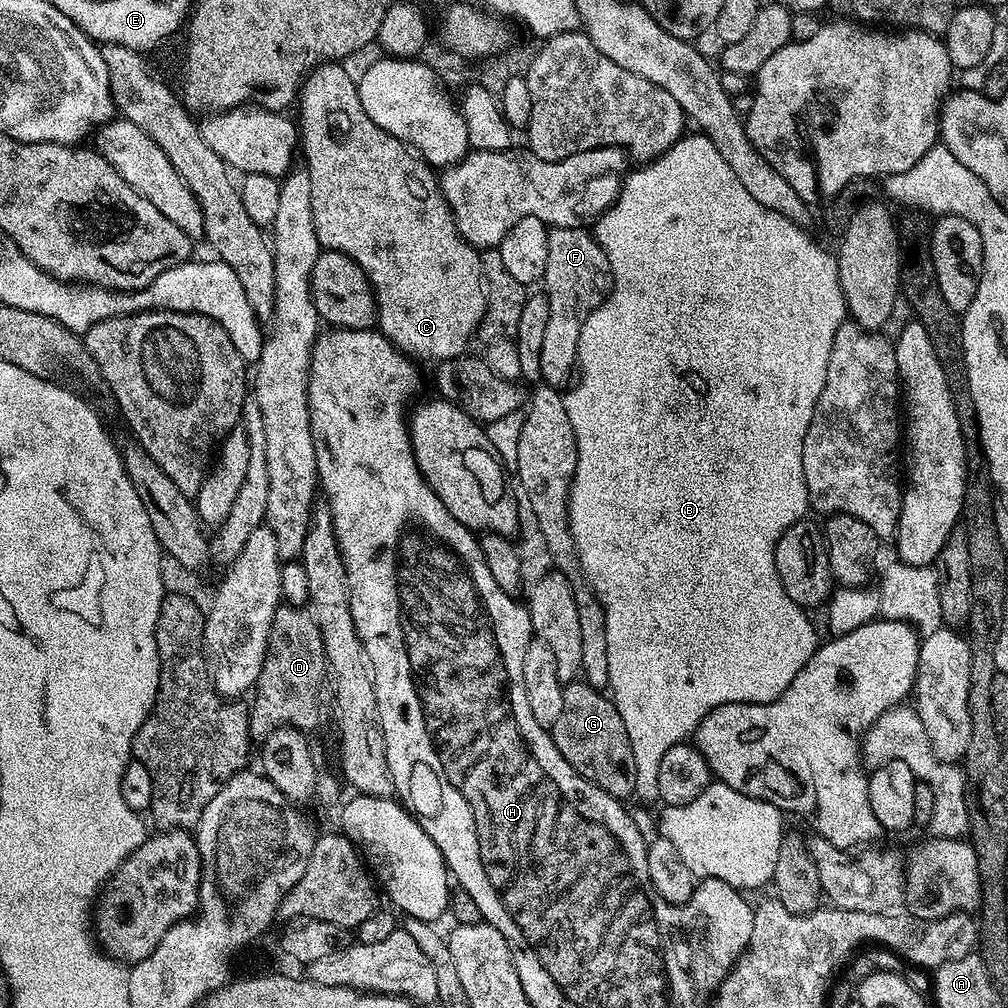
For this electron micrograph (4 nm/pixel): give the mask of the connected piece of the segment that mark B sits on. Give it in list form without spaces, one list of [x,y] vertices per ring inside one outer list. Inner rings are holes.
[[[685,134],[665,150],[657,160],[649,160],[635,172],[629,171],[625,175],[624,182],[620,186],[620,193],[616,196],[615,202],[600,215],[599,223],[595,225],[594,235],[596,241],[602,246],[606,258],[610,262],[610,270],[616,271],[616,296],[608,300],[606,307],[592,318],[590,330],[584,331],[583,337],[578,337],[578,344],[582,348],[582,359],[588,363],[588,370],[585,385],[576,388],[570,400],[570,426],[574,430],[578,458],[576,459],[576,476],[572,480],[572,491],[568,494],[568,521],[570,522],[570,534],[574,538],[574,546],[578,550],[580,569],[584,571],[584,578],[588,581],[593,592],[600,599],[600,605],[606,618],[606,658],[610,661],[610,674],[608,675],[607,691],[610,693],[612,705],[622,714],[622,723],[626,725],[626,734],[630,738],[630,750],[634,750],[634,766],[638,770],[655,770],[658,762],[676,744],[687,741],[695,733],[696,727],[702,722],[706,714],[710,714],[718,706],[723,704],[768,704],[771,700],[777,700],[794,682],[798,670],[810,662],[812,655],[816,653],[818,639],[816,640],[816,628],[807,611],[800,605],[793,602],[790,594],[782,586],[778,578],[778,570],[774,566],[774,550],[778,538],[790,526],[794,526],[800,520],[805,519],[809,511],[808,491],[806,490],[806,478],[802,474],[802,446],[806,442],[806,430],[810,430],[810,422],[814,418],[814,410],[818,398],[822,394],[822,386],[826,382],[826,370],[830,362],[830,350],[834,346],[834,334],[838,326],[846,319],[844,306],[844,295],[836,269],[836,256],[828,253],[826,249],[819,248],[810,237],[804,233],[805,229],[796,224],[793,220],[787,220],[782,214],[762,206],[762,202],[754,202],[754,197],[738,182],[738,174],[726,166],[726,158],[718,154],[718,146],[710,142],[707,134],[696,134],[691,136]]]

